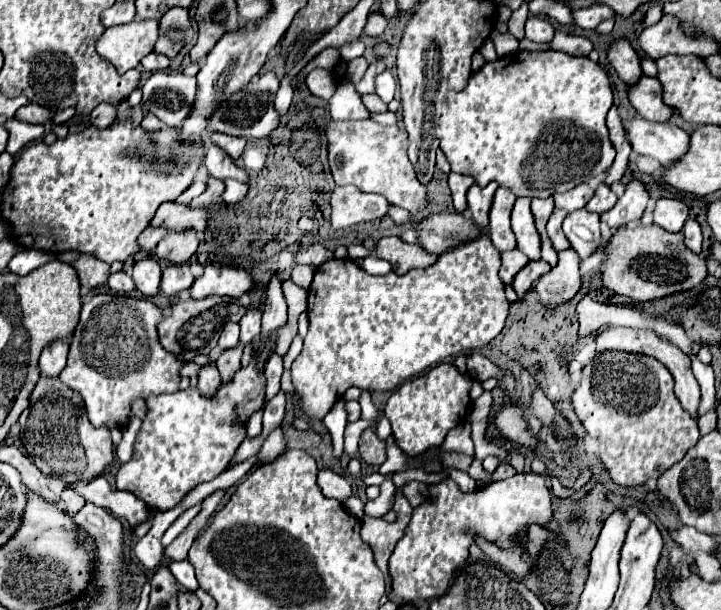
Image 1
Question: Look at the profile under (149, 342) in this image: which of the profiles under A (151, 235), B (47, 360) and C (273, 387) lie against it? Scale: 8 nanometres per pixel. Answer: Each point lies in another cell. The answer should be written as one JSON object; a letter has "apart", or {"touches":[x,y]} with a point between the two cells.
{"A":"apart","B":{"touches":[66,358]},"C":"apart"}

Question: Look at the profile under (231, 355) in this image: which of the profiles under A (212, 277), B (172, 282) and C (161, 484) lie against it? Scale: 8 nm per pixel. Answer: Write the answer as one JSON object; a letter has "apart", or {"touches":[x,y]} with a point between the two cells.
{"A":"apart","B":"apart","C":{"touches":[232,375]}}

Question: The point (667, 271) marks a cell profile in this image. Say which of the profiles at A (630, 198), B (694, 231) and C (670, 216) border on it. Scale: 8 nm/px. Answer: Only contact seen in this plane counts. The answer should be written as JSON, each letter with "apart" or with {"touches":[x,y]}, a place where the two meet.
{"A":{"touches":[623,227]},"B":{"touches":[687,246]},"C":{"touches":[666,229]}}

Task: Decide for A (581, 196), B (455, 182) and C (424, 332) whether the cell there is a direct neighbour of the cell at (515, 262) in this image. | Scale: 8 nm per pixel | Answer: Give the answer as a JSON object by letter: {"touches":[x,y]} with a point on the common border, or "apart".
{"A":"apart","B":"apart","C":{"touches":[499,269]}}

